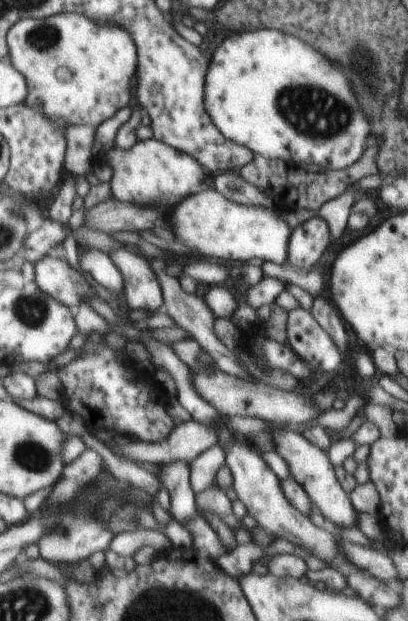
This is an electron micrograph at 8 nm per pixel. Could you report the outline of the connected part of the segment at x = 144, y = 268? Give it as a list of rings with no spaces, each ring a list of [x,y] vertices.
[[[120,247],[116,251],[110,251],[111,259],[117,266],[117,269],[124,275],[126,288],[124,293],[125,304],[132,309],[147,309],[151,311],[162,310],[163,298],[161,288],[155,275],[154,269],[149,265],[147,259],[143,256],[135,254],[126,247]]]

